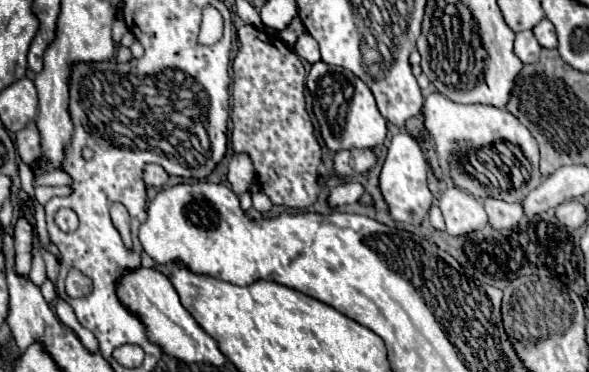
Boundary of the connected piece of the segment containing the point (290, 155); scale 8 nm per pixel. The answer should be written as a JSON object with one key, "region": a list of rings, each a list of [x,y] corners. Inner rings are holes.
{"region":[[[242,25],[238,29],[238,43],[240,49],[232,65],[234,153],[248,153],[252,157],[258,181],[274,205],[310,207],[320,193],[318,167],[322,151],[314,137],[310,115],[306,113],[304,65],[282,37],[272,37],[254,25]]]}

